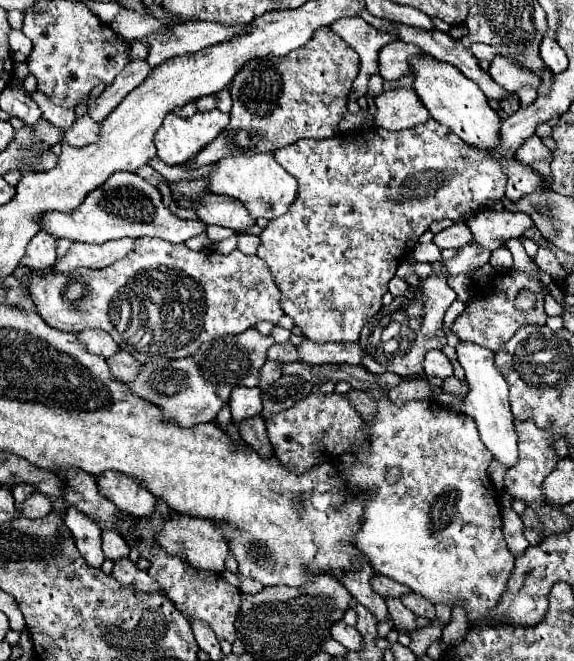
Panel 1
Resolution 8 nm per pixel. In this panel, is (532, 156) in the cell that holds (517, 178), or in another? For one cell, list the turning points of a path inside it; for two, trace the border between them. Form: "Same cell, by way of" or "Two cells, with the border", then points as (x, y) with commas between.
Two cells, with the border (515, 157), (518, 162), (538, 173), (548, 188)

